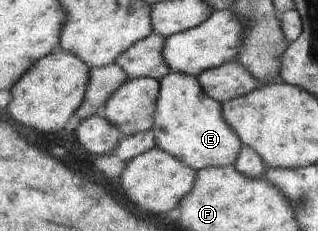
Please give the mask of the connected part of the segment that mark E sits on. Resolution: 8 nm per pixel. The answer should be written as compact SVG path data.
M173 71L160 84L156 125L152 129L158 147L197 170L235 164L242 148L240 138L224 120L222 104L208 96L198 78Z

